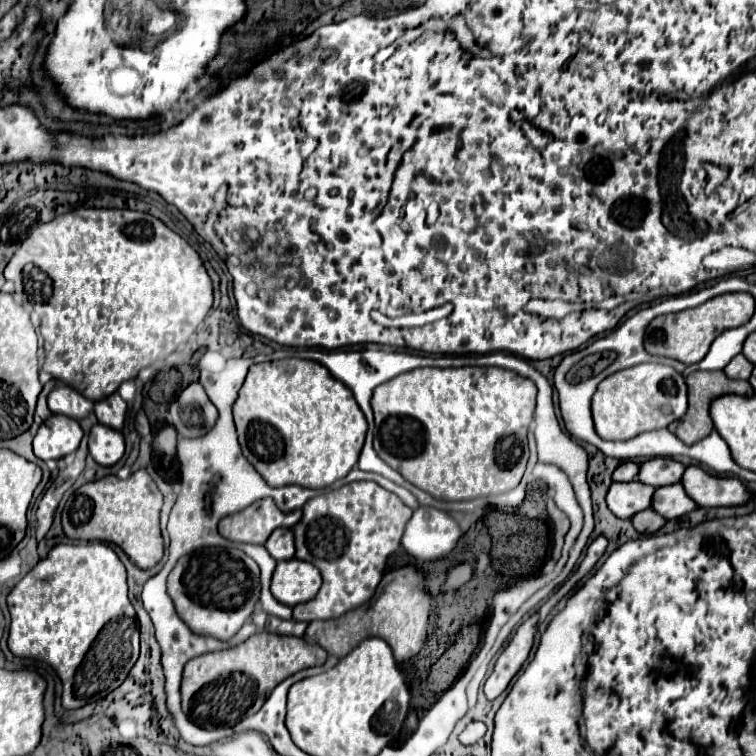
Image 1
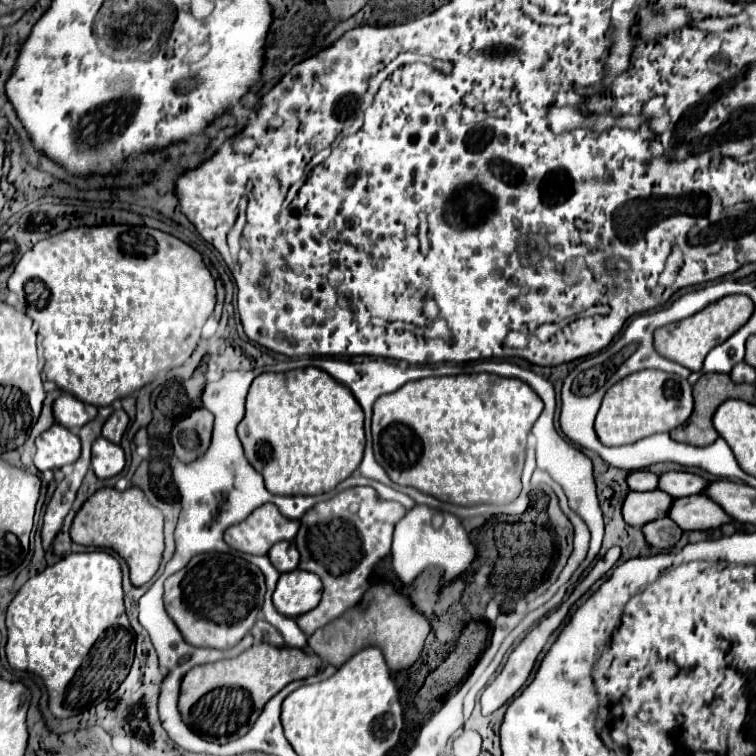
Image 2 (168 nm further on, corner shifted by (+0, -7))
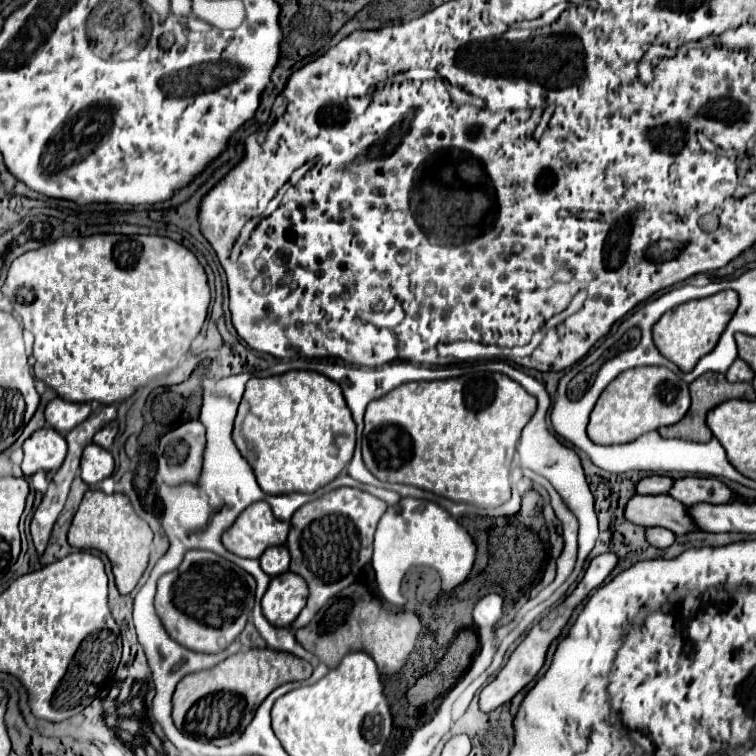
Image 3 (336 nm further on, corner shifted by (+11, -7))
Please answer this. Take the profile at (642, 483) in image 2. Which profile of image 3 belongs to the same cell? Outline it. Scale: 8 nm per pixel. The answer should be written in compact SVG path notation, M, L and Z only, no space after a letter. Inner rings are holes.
M646 476L636 484L636 494L666 494L672 482L674 480L668 476Z

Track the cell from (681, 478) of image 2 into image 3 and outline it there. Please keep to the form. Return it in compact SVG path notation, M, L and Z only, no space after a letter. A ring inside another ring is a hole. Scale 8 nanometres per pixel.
M684 476L676 480L668 494L686 506L698 504L698 502L724 504L734 498L734 492L726 488L718 478L698 478L698 476L696 478Z

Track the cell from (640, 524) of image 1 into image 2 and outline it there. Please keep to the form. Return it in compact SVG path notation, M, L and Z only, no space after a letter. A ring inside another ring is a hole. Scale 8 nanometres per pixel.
M671 518L653 520L653 522L645 524L641 530L643 530L645 540L649 542L649 546L659 548L659 550L673 548L679 542L681 534L683 534L683 530Z

